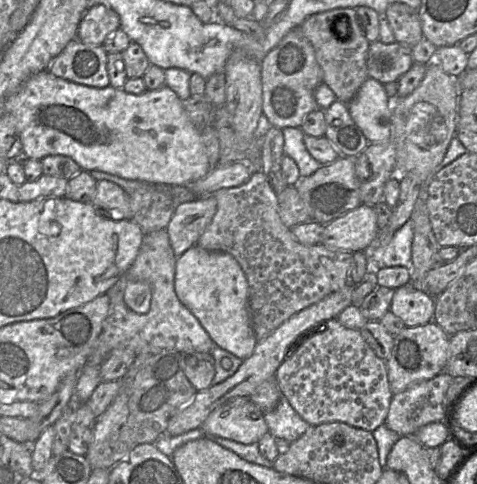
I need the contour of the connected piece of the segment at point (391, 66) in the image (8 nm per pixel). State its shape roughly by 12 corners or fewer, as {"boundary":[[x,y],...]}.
{"boundary":[[399,42],[370,43],[368,76],[398,81],[414,63]]}

